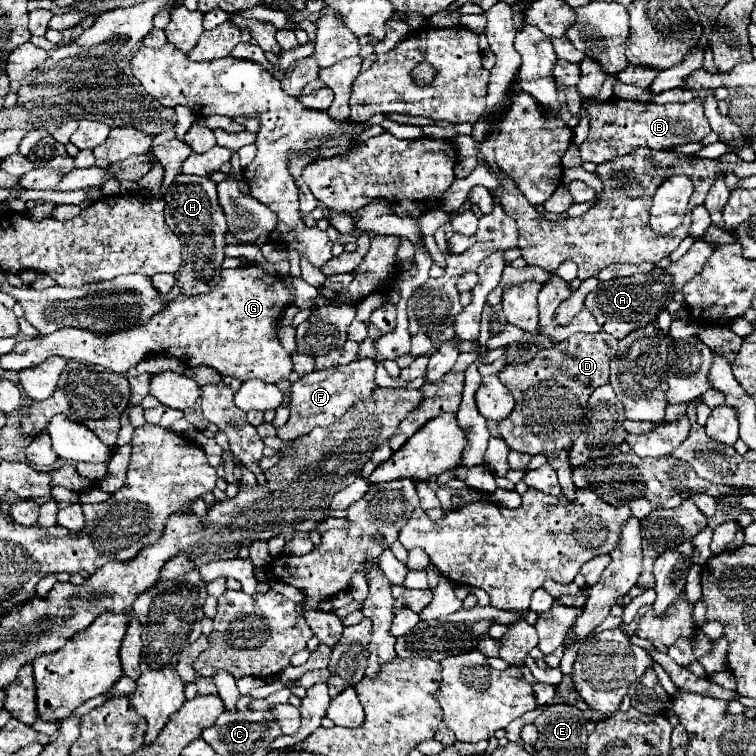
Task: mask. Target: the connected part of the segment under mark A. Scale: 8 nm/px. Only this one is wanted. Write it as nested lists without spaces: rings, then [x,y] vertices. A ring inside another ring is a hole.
[[[698,240],[678,262],[670,264],[666,270],[654,268],[648,274],[636,274],[626,278],[614,278],[610,282],[600,282],[598,288],[586,296],[586,308],[596,316],[596,322],[604,332],[622,340],[632,330],[654,322],[658,314],[666,310],[672,296],[680,292],[688,280],[692,280],[696,274],[702,272],[704,264],[708,262],[708,256],[712,256],[714,250],[716,250],[716,244]]]

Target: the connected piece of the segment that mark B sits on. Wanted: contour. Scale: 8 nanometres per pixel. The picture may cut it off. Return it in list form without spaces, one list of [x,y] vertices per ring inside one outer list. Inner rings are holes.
[[[612,98],[612,122],[590,122],[590,134],[580,146],[580,156],[584,162],[602,164],[634,152],[636,148],[668,150],[688,142],[700,142],[710,132],[710,124],[704,116],[704,102],[694,98],[686,104],[650,104],[650,102],[630,102],[622,98]]]

